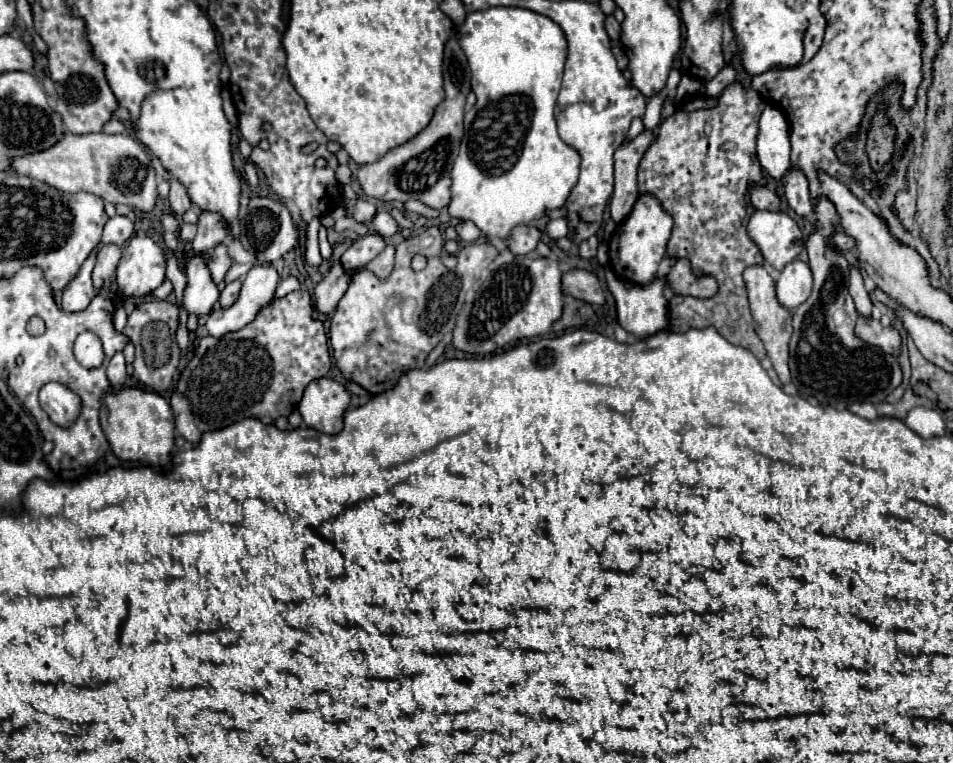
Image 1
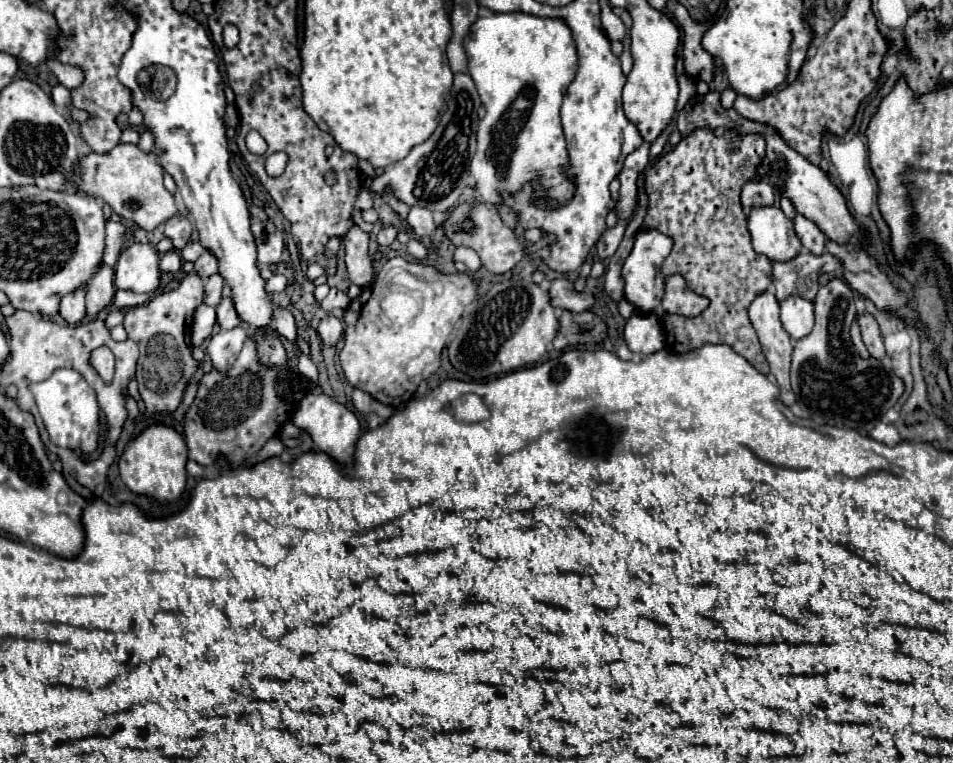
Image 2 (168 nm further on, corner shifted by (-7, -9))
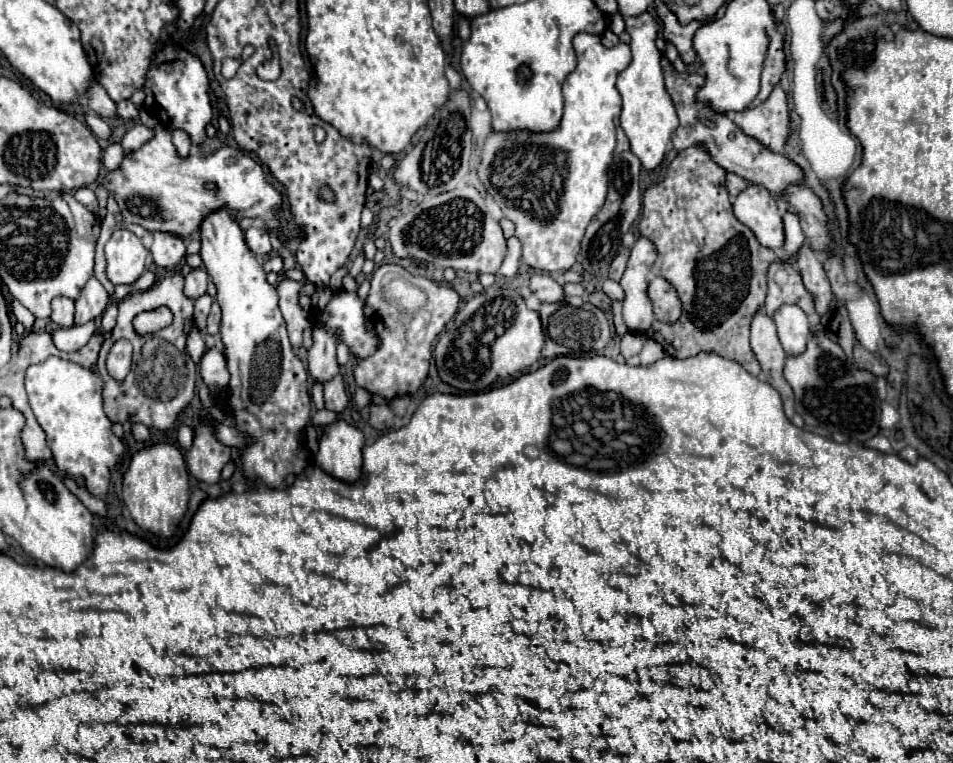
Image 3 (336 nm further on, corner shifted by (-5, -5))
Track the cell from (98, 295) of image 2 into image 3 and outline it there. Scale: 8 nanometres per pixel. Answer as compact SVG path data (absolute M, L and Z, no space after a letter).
M91 277L81 291L81 297L75 301L75 325L83 325L99 317L107 307L109 295L97 277Z

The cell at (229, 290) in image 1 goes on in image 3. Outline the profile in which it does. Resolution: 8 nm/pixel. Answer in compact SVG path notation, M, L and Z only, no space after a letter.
M213 301L211 313L207 317L207 333L209 335L219 335L219 323L221 323L221 309L217 307L217 303Z

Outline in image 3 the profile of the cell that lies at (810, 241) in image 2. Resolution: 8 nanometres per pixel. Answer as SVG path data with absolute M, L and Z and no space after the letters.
M803 245L801 251L799 251L797 269L801 273L805 289L813 295L817 315L821 315L821 317L827 315L829 307L831 307L831 301L833 301L833 291L829 287L829 279L823 271L821 261L817 259L817 255L807 245Z

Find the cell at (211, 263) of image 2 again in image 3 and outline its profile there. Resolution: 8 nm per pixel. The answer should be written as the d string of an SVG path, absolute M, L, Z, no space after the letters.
M195 269L195 271L191 271L191 273L185 277L183 293L185 293L189 299L197 299L197 297L201 297L201 295L207 291L207 281L209 281L207 271L205 271L205 269Z

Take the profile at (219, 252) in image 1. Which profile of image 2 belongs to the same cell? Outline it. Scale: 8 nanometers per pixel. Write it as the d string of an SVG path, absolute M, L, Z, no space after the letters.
M219 273L207 277L205 279L205 297L203 297L203 301L207 305L215 307L221 301L221 289L223 289L223 277Z

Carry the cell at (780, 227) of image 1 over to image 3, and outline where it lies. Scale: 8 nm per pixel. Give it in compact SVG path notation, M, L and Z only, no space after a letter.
M749 183L733 201L735 217L747 225L761 245L769 249L781 249L785 235L783 235L783 221L779 215L777 201L773 195L755 183Z

